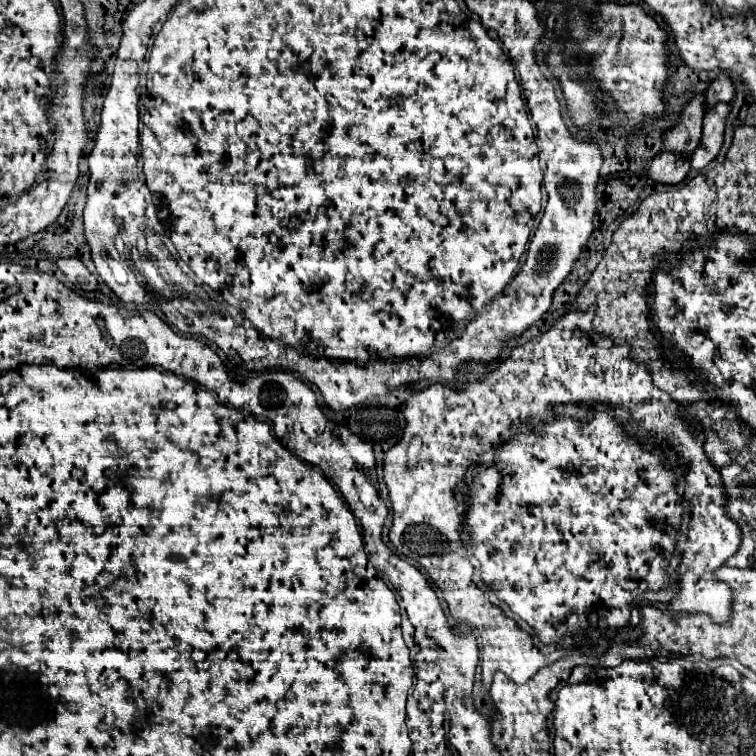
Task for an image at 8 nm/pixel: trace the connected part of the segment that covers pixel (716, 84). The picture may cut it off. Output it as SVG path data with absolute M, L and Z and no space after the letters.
M720 73L708 87L706 91L706 105L708 107L714 107L718 101L724 101L724 103L730 103L736 95L736 89L734 89L734 83L732 79L726 75L726 73Z

